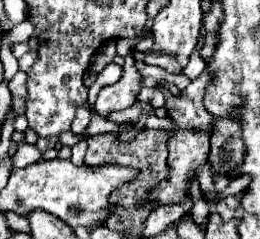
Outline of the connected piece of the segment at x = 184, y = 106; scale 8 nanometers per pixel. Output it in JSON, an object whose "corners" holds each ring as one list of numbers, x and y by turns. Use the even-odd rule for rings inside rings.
{"corners":[[206,70,194,82,190,82,182,90,180,96,166,100,166,104,164,104,166,114,180,128,194,130,194,132,208,132,208,134,214,130,214,120,204,110,204,104,202,104,204,86,208,86,208,78,212,78,212,74,208,74,208,70]]}

